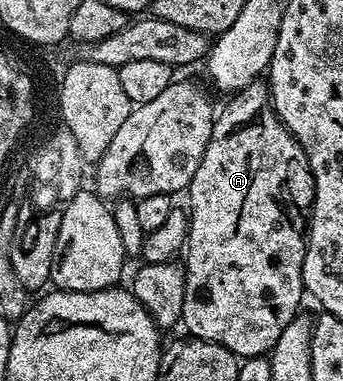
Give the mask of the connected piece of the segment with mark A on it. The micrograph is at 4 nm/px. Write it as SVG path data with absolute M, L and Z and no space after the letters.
M261 80L254 81L248 87L239 89L229 98L230 101L214 118L212 135L208 147L204 151L204 159L200 159L200 167L196 167L196 175L188 186L190 193L190 205L188 204L188 216L190 219L190 236L184 250L184 268L186 270L186 286L184 287L184 311L181 324L191 338L199 341L215 341L225 349L230 350L235 357L245 359L248 357L261 357L269 354L274 348L276 339L280 339L280 331L288 327L288 323L299 316L298 304L304 298L304 286L302 283L302 264L308 244L307 234L304 232L304 218L308 211L314 208L314 173L310 169L310 161L306 158L306 152L302 150L302 144L286 130L286 125L278 118L278 112L274 109L274 102L270 99L269 88Z

